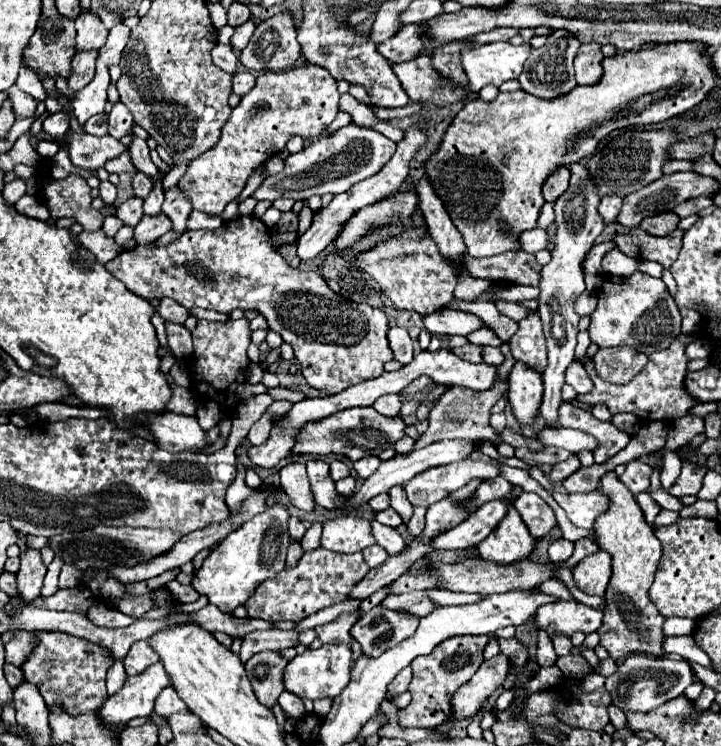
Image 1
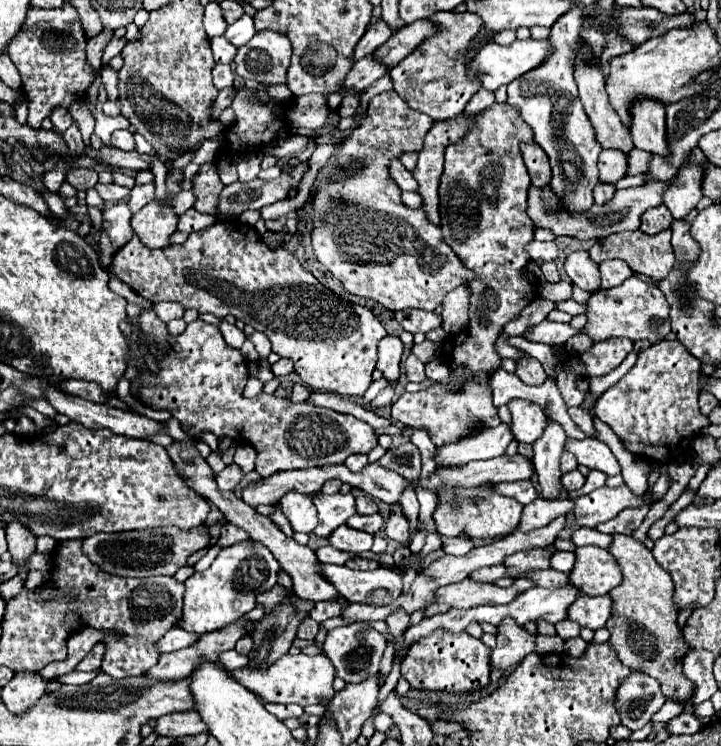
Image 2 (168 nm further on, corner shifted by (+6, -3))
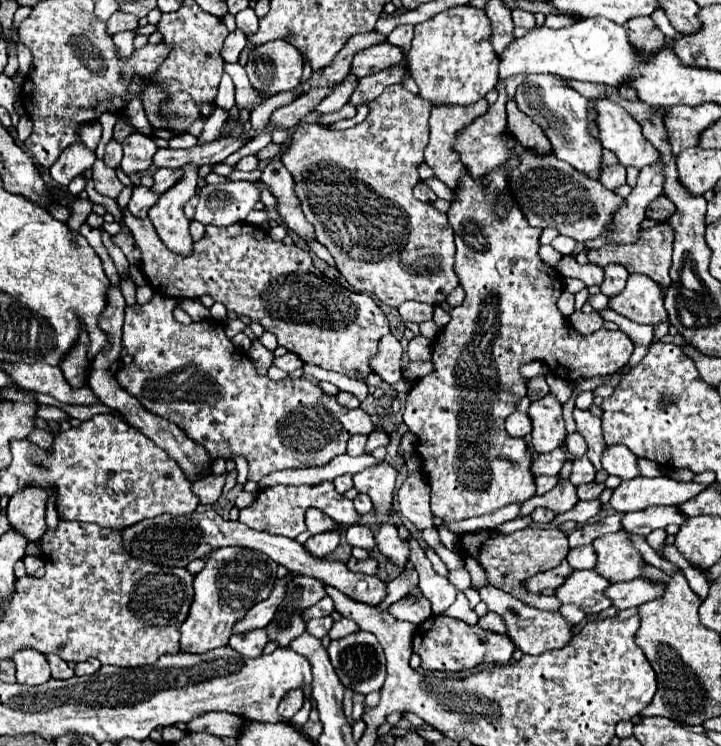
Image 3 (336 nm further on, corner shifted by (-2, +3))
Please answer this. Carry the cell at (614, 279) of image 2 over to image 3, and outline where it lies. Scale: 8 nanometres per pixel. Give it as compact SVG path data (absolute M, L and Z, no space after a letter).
M610 264L604 268L604 282L602 282L602 294L604 296L616 296L618 292L622 292L622 288L626 286L628 280L628 272L626 268L622 268L622 264Z

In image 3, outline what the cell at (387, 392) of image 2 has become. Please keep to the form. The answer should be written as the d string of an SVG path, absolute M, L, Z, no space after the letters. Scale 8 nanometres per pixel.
M386 334L378 342L378 352L376 352L374 360L370 360L370 370L374 374L378 374L384 382L396 384L398 380L402 380L400 358L402 358L400 342L392 334Z

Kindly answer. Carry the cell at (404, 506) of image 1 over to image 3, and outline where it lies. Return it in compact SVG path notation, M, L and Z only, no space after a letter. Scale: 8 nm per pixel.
M410 536L410 560L416 566L416 572L420 576L420 588L424 592L424 596L430 600L430 608L432 608L432 616L440 616L444 614L450 604L454 604L458 590L448 582L448 578L438 576L432 570L430 560L424 556L424 548L420 548L420 544L416 542L416 538Z

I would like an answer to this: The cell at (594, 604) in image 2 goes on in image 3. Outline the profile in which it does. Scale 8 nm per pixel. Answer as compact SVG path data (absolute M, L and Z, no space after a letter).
M640 576L630 582L612 584L606 590L606 596L612 600L612 606L616 606L618 610L624 610L630 606L640 606L648 600L654 600L654 598L662 596L662 592L664 592L662 582L654 582L646 576Z

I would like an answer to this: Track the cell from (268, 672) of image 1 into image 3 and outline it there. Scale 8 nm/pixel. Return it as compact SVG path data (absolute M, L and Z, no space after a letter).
M298 576L288 586L288 594L282 600L274 620L266 626L268 638L278 642L280 648L286 648L296 636L300 636L306 630L306 624L302 620L302 610L316 604L326 596L324 584L320 580L314 580L310 576Z

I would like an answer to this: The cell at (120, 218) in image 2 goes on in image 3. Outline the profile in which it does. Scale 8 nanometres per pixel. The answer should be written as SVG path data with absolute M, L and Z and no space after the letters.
M136 186L132 190L132 196L130 196L130 202L128 202L128 210L138 216L138 218L146 218L148 216L148 210L160 200L160 196L146 188L146 186Z

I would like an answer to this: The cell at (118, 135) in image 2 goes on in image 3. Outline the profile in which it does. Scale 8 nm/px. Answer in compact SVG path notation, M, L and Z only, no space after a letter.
M132 134L124 140L124 158L122 158L122 172L126 176L144 174L152 166L152 156L158 150L156 142L144 134Z

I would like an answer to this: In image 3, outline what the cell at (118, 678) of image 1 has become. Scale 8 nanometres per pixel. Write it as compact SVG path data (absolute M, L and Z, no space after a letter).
M48 654L48 656L46 656L46 660L48 660L48 664L50 664L52 678L66 680L66 678L74 676L74 670L70 670L70 668L68 668L68 664L66 664L62 658L58 658L58 656L54 656L54 654Z

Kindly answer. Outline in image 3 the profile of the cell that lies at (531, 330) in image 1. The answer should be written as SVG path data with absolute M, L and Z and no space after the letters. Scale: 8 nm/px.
M538 376L538 378L528 380L528 398L530 398L530 400L544 398L548 392L550 392L550 390L548 390L548 384L546 384L544 376Z

